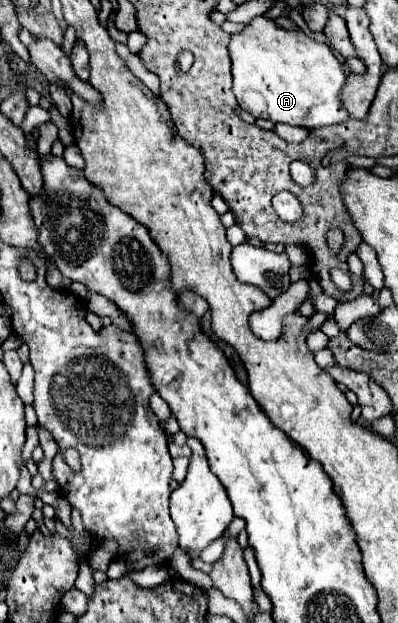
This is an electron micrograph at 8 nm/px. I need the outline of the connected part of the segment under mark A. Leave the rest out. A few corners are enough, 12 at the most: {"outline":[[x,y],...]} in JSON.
{"outline":[[255,17],[231,35],[233,93],[255,119],[349,117],[327,43]]}

